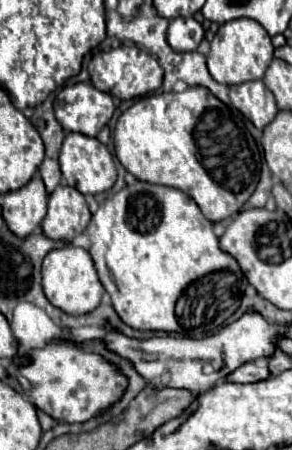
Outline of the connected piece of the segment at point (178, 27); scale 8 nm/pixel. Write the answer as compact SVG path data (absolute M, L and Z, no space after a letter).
M177 17L169 23L167 29L167 43L171 45L173 51L179 53L195 51L203 37L205 37L203 27L193 17Z

